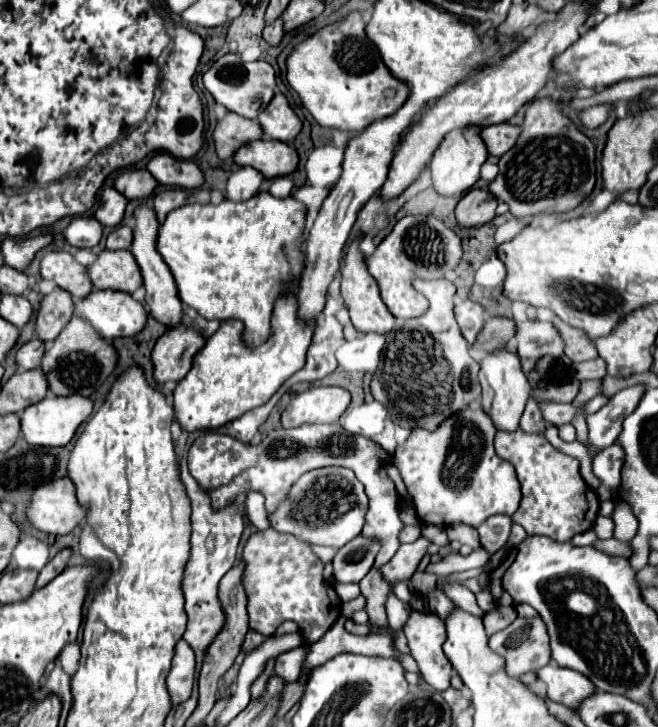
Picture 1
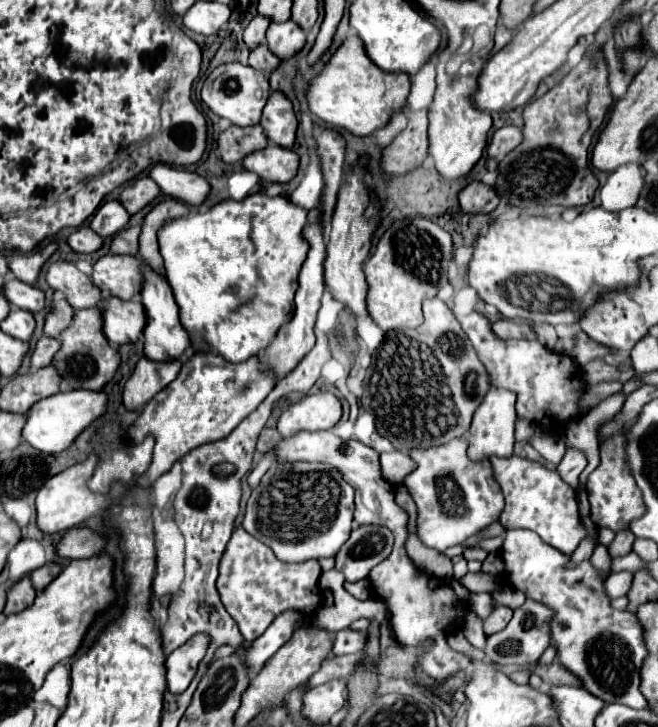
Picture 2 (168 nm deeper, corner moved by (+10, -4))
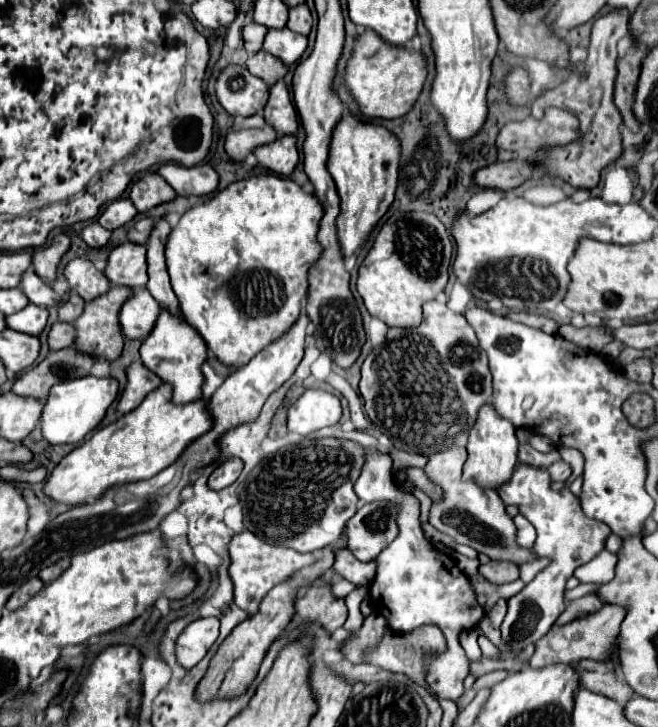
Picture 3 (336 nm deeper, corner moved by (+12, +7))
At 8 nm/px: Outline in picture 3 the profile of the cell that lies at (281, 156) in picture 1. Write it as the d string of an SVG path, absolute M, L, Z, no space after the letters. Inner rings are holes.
M280 136L278 140L258 146L254 150L254 156L258 162L282 176L290 176L298 164L298 148L296 148L296 136Z

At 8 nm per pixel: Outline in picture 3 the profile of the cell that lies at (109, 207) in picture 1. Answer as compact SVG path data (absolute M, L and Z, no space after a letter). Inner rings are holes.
M118 198L114 202L110 202L104 212L100 214L98 218L98 224L104 226L106 230L116 230L124 224L128 224L130 220L134 220L134 216L138 214L138 210L134 208L132 200L126 200L126 198Z

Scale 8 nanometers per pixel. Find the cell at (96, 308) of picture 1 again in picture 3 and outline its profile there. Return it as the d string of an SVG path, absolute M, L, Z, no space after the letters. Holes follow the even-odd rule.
M136 290L122 306L120 324L126 338L144 340L160 316L160 304L150 296L148 290Z

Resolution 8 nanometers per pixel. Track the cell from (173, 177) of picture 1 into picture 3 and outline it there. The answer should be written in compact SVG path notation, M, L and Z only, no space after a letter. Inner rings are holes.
M164 164L158 174L176 190L178 196L204 196L212 194L218 186L218 174L210 164L182 166L182 164Z

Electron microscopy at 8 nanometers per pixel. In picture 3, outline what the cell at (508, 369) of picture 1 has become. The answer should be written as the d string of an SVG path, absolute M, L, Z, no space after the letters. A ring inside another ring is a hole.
M490 404L482 406L482 410L478 412L478 420L468 436L468 458L462 468L464 480L474 480L482 488L498 490L502 484L508 482L508 478L512 478L514 466L518 462L516 454L518 454L516 428L508 420L500 418Z

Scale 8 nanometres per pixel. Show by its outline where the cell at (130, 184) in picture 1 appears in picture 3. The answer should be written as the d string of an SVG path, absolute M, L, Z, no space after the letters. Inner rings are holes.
M144 174L130 188L130 200L138 212L148 212L150 208L170 202L176 198L174 188L160 174Z

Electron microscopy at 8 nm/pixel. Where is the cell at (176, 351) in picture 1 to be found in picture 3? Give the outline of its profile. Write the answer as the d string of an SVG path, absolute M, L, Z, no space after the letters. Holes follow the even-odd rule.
M134 362L134 364L128 368L128 384L126 384L124 394L122 394L120 400L118 400L116 412L118 412L118 414L128 414L128 412L132 412L132 410L138 408L138 406L142 404L142 400L144 400L152 390L156 390L160 384L162 384L162 380L160 380L156 374L152 374L148 368L144 368L142 362Z

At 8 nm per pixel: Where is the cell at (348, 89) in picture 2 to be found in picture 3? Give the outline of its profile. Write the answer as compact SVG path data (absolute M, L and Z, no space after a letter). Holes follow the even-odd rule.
M364 30L354 42L354 54L346 66L346 84L356 98L360 112L368 118L400 118L418 100L428 76L426 56L406 46L392 48L372 30Z

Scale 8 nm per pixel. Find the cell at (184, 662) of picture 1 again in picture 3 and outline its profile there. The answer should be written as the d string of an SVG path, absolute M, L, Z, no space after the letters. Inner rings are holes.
M200 618L184 628L176 642L176 656L180 666L194 668L210 650L210 646L218 638L218 620L216 618Z

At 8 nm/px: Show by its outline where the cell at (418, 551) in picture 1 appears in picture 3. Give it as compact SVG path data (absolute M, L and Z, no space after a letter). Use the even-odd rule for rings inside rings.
M450 448L444 452L436 452L428 458L428 464L424 468L426 476L444 488L444 500L438 504L432 504L430 510L430 524L452 536L458 544L466 544L476 548L480 554L486 554L490 560L512 560L516 566L522 566L526 562L536 560L538 556L534 552L528 552L526 548L520 548L516 544L516 526L512 518L506 514L506 504L500 500L498 492L480 488L472 480L462 480L462 466L466 460L464 448Z

